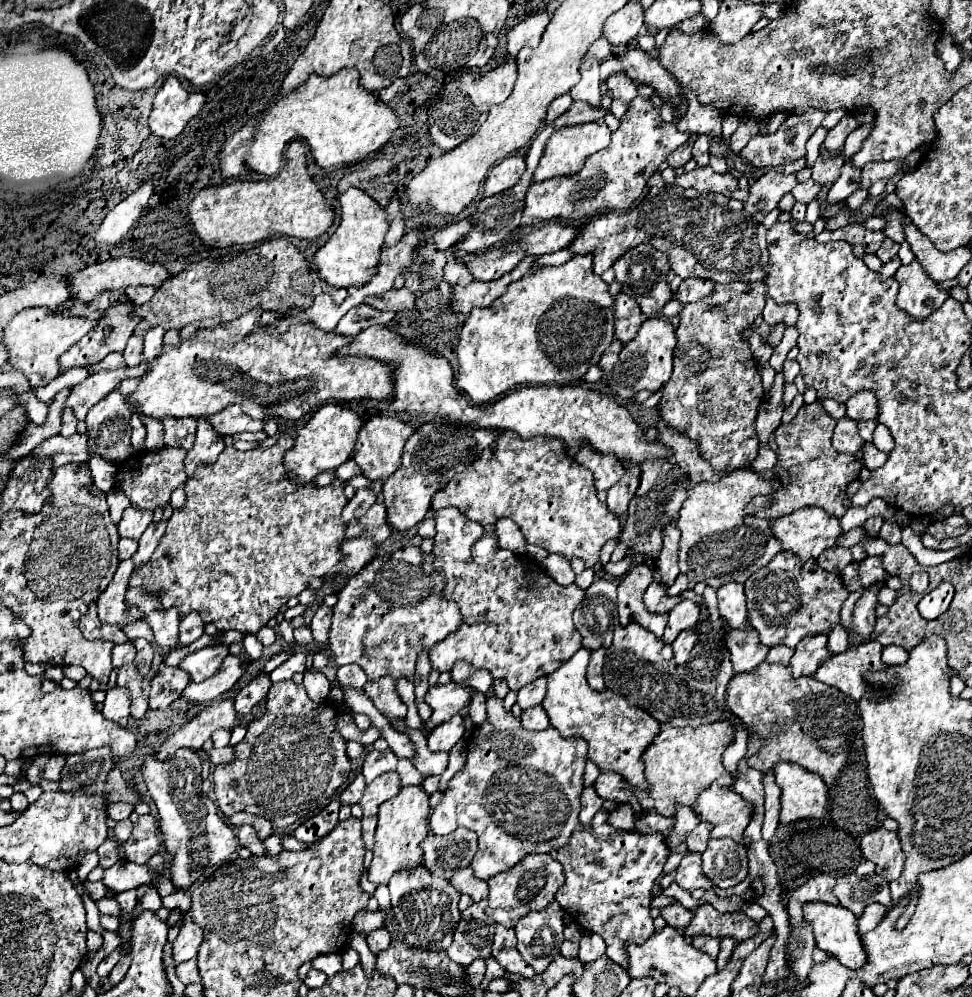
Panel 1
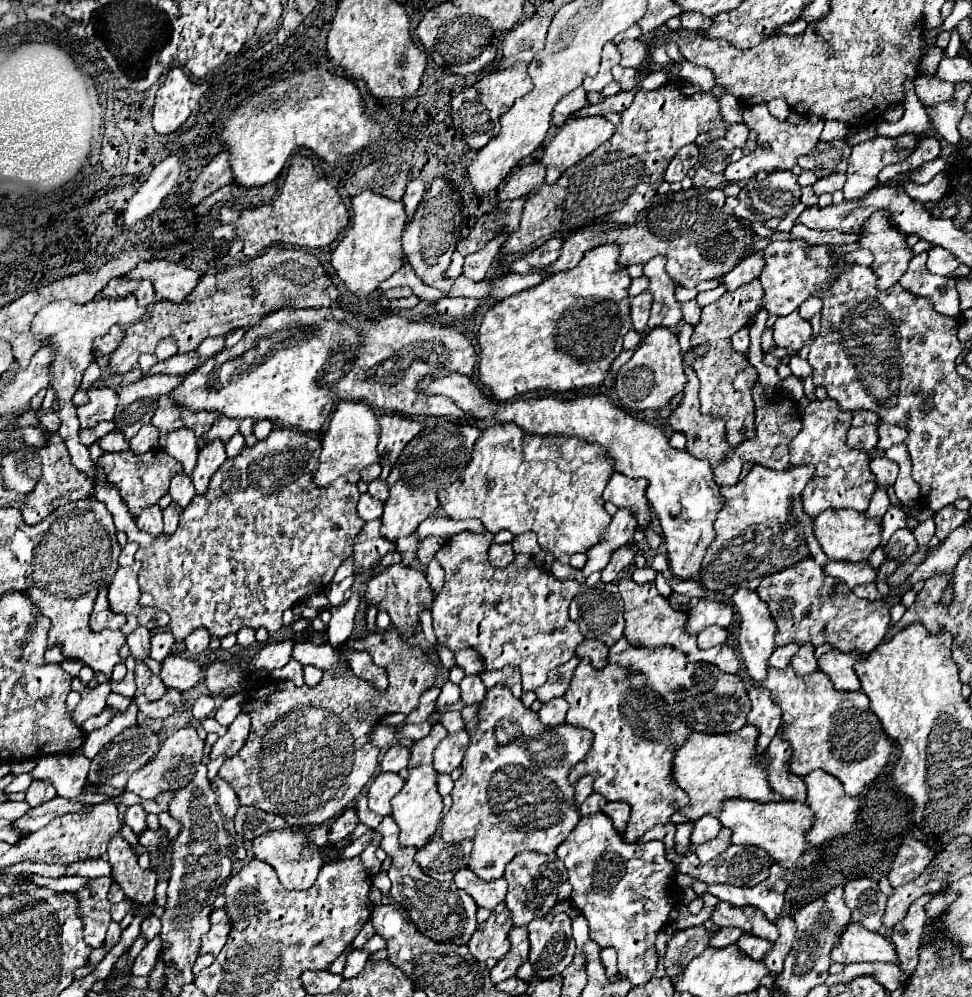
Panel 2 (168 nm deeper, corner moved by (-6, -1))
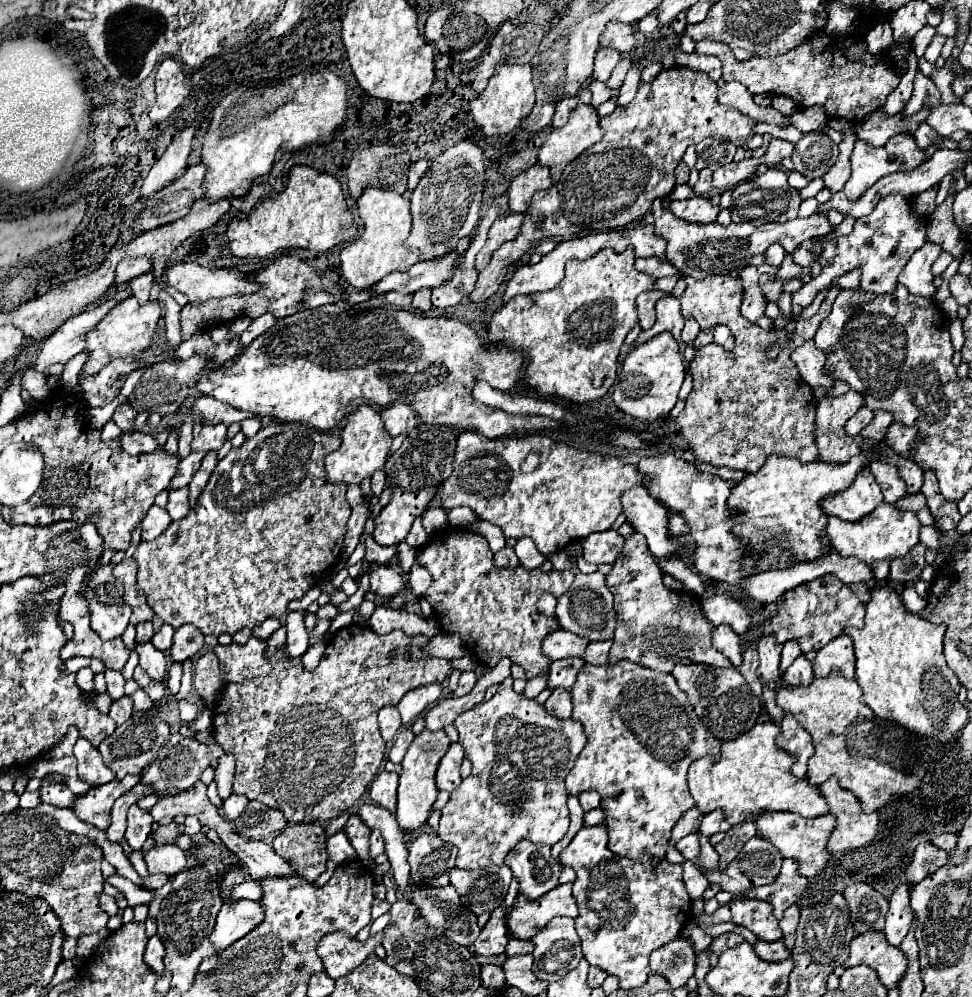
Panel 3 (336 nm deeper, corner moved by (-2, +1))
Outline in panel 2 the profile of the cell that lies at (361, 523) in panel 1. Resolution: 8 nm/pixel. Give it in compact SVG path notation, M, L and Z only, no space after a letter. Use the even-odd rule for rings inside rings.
M370 521L364 525L362 533L354 539L354 567L356 573L372 569L386 553L396 551L396 543L382 539L380 521Z

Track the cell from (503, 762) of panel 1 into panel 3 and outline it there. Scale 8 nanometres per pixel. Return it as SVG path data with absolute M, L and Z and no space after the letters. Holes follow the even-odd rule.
M506 677L490 701L482 701L456 717L454 727L460 733L464 755L472 761L470 777L462 779L458 789L452 791L450 801L442 809L438 837L458 847L456 867L478 869L490 863L502 865L508 851L520 841L542 845L558 843L568 831L568 807L564 777L574 767L576 757L586 745L586 733L580 721L558 721L550 717L534 699L514 693L512 679Z

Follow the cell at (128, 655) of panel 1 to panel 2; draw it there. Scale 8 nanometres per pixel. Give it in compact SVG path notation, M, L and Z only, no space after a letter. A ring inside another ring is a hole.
M136 627L134 633L128 635L128 647L130 647L130 655L134 659L146 659L150 653L150 637L152 633L146 627Z

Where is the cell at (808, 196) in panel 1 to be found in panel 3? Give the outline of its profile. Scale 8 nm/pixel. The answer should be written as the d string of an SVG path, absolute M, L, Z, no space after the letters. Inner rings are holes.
M834 117L834 119L828 121L828 125L832 129L842 129L844 131L844 141L838 145L840 147L840 157L830 167L830 171L822 177L824 179L824 187L830 189L832 193L836 193L836 191L842 191L844 183L850 177L850 153L852 153L852 145L856 141L856 135L854 135L854 131L852 131L852 127L850 127L848 121L840 121L840 119Z

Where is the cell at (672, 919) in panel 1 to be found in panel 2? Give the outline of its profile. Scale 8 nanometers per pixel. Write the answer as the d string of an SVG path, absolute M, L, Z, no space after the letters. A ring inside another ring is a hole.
M690 927L676 931L668 943L664 953L664 967L670 981L674 981L678 975L682 975L682 967L690 963L690 959L698 957L708 947L708 931L704 927Z

